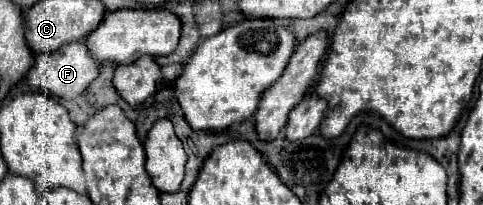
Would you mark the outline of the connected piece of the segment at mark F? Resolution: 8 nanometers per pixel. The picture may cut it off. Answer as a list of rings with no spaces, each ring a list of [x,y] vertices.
[[[82,42],[66,44],[60,50],[56,50],[54,54],[50,54],[50,58],[52,58],[50,62],[44,62],[42,56],[36,56],[36,62],[26,76],[26,82],[32,88],[42,88],[42,90],[56,94],[58,98],[72,100],[72,98],[80,96],[88,88],[88,84],[98,76],[98,64],[94,64],[94,60],[90,60],[90,56],[86,56],[86,48],[82,48]]]

